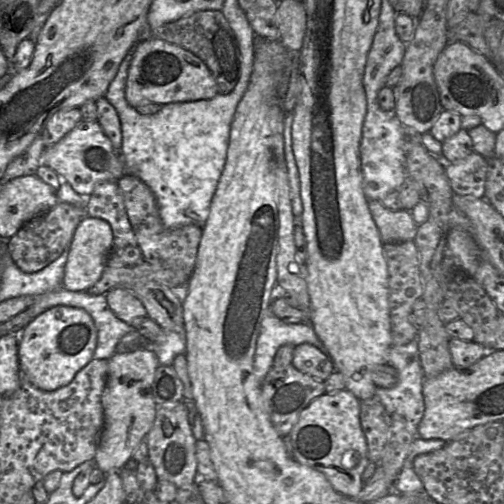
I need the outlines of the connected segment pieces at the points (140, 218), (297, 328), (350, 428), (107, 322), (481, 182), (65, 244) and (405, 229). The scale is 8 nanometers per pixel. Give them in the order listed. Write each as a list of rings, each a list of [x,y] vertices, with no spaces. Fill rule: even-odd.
[[[127,174],[123,175],[117,183],[123,196],[128,220],[143,258],[165,263],[179,277],[181,286],[187,286],[196,266],[203,228],[193,224],[173,229],[167,228],[161,221],[155,196],[145,183],[137,177]]]
[[[269,306],[261,322],[254,355],[254,373],[258,381],[263,383],[281,346],[297,346],[302,343],[309,343],[327,354],[308,321],[297,324],[285,323],[273,314]]]
[[[349,390],[326,392],[301,411],[290,433],[293,458],[323,473],[332,487],[348,498],[362,490],[362,473],[370,462],[360,412],[361,401]]]
[[[51,292],[35,297],[33,306],[26,310],[33,319],[56,306],[68,306],[86,311],[92,318],[97,330],[97,343],[93,359],[108,360],[116,353],[116,345],[126,334],[136,330],[120,320],[109,308],[105,295],[89,292]]]
[[[475,151],[445,167],[453,194],[484,198],[488,160]]]
[[[58,201],[52,209],[28,221],[7,239],[7,252],[22,272],[36,273],[68,251],[74,232],[86,215],[84,208]]]
[[[369,200],[368,207],[383,244],[414,240],[418,226],[409,211],[391,211],[381,201]]]

